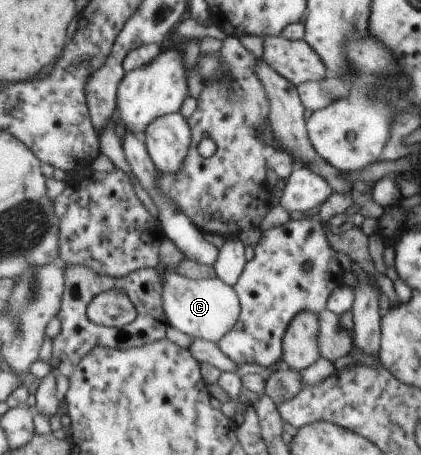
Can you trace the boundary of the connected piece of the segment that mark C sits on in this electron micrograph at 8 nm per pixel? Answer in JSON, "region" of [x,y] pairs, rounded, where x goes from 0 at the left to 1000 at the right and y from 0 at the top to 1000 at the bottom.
{"region":[[[416,593],[385,596],[385,668],[401,716],[458,745],[515,754],[544,732],[570,695],[570,662],[556,631],[530,622],[515,609],[454,613],[425,604]]]}

